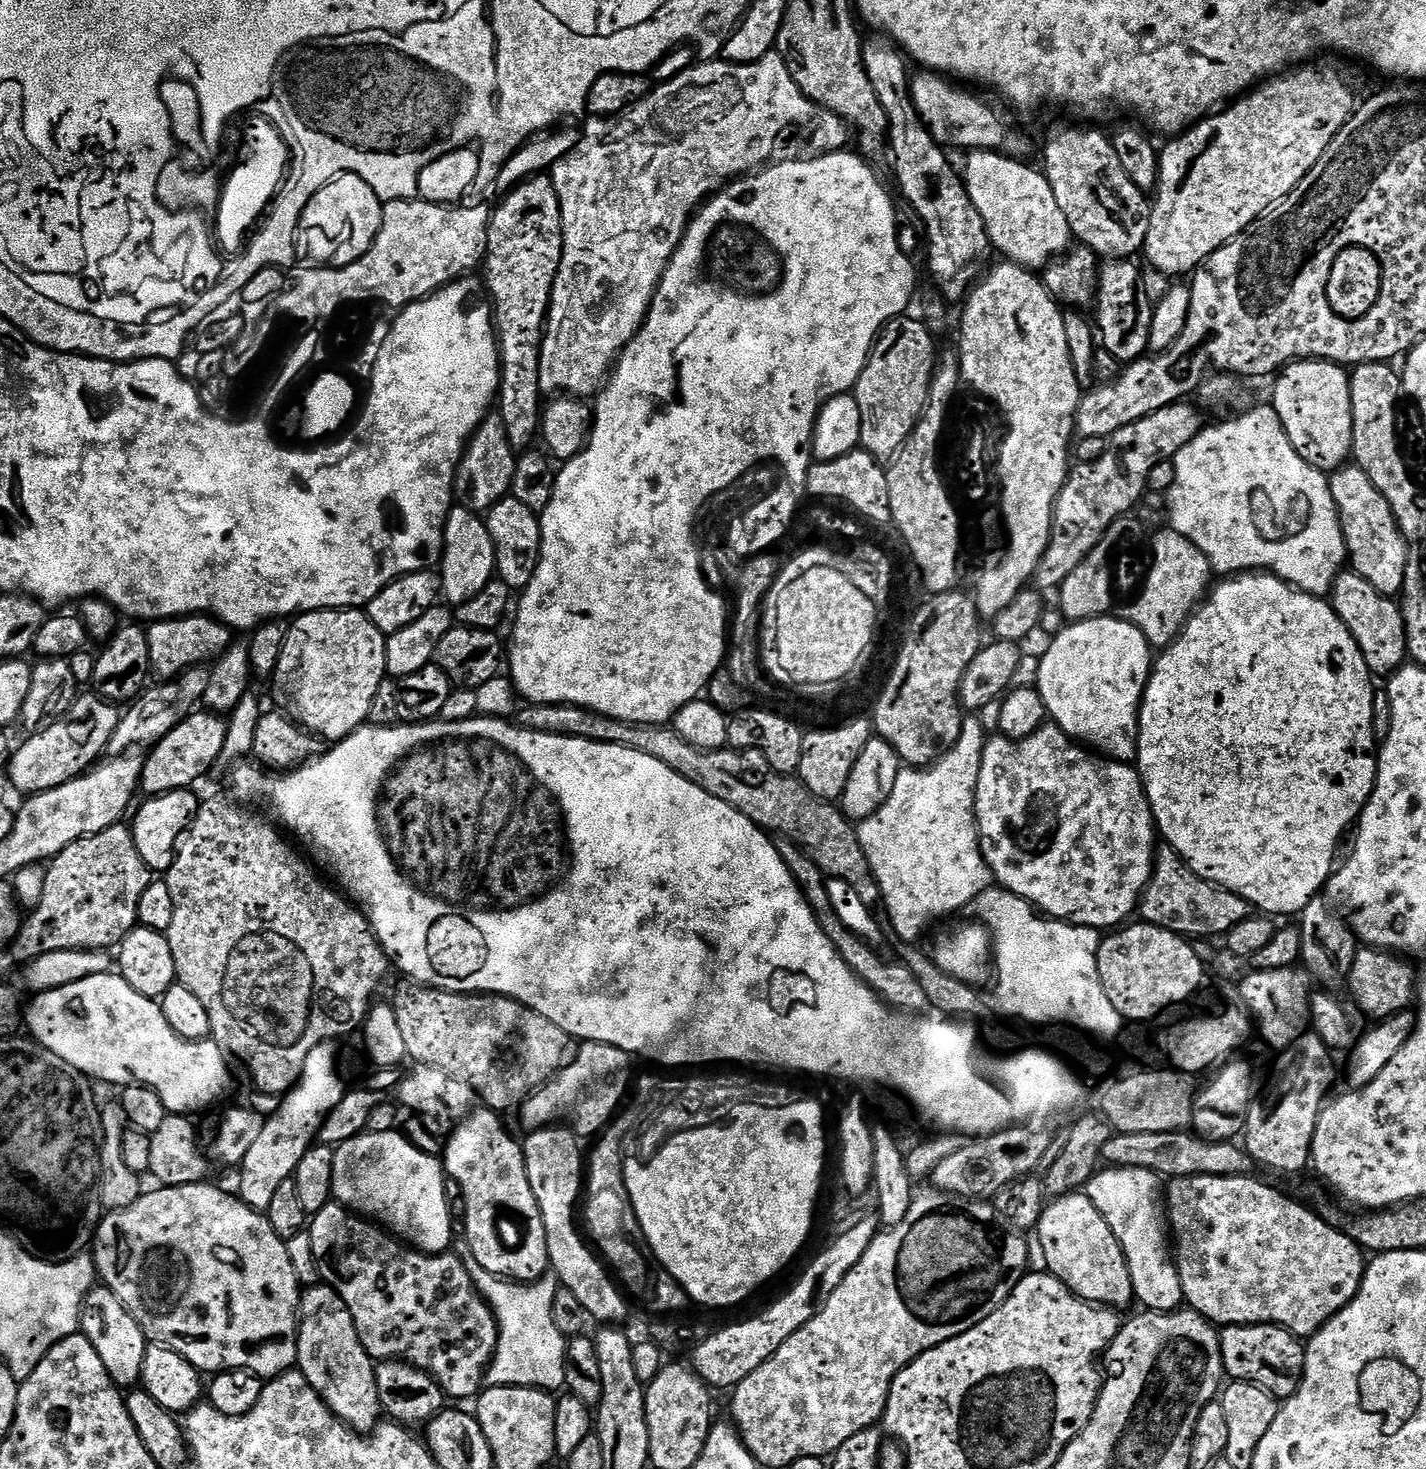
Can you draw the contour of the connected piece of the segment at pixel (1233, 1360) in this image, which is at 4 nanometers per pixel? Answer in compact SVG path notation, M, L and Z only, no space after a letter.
M1277 1324L1228 1326L1220 1332L1224 1371L1233 1381L1257 1384L1277 1398L1294 1395L1304 1373L1305 1345Z

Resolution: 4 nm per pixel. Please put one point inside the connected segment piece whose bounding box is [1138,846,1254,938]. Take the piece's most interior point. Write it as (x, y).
(1176, 899)

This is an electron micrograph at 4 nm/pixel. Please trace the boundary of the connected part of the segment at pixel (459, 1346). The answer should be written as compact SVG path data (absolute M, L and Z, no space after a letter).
M329 1202L310 1220L312 1253L319 1279L346 1302L358 1330L358 1338L373 1361L401 1359L430 1373L445 1397L468 1400L480 1395L486 1384L488 1365L496 1354L500 1327L484 1297L468 1276L465 1261L453 1254L425 1254L405 1246L385 1229L353 1214L339 1202Z

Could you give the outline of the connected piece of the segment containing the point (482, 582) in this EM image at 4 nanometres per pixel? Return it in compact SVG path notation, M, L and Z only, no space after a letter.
M453 507L444 527L444 554L438 565L438 588L443 599L445 596L452 606L464 604L493 583L495 570L494 542L488 533L487 523L468 508Z

